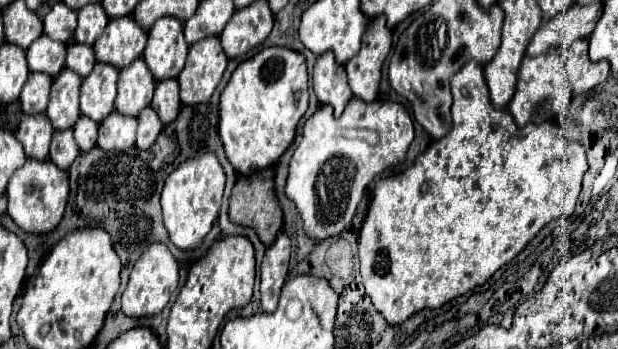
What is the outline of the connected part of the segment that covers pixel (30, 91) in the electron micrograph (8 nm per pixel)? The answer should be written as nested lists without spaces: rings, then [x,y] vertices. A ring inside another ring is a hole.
[[[30,73],[22,93],[20,93],[20,105],[24,113],[44,113],[48,105],[48,93],[50,93],[52,77],[46,73]]]

